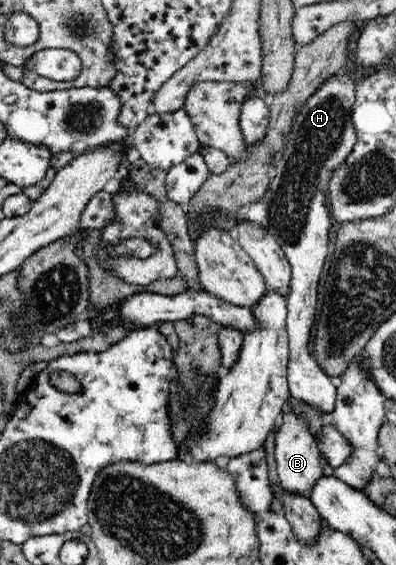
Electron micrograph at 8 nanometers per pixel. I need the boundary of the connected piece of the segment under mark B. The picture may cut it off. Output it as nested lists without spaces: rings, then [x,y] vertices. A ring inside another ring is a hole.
[[[289,401],[286,402],[286,405],[284,406],[284,409],[280,415],[279,423],[278,423],[280,429],[278,430],[278,433],[277,433],[277,436],[275,439],[274,456],[275,456],[275,460],[277,463],[277,469],[276,469],[277,475],[279,477],[279,481],[280,481],[280,485],[281,485],[282,489],[284,491],[286,491],[287,493],[300,493],[301,495],[308,495],[309,491],[311,491],[311,489],[313,489],[313,485],[315,485],[315,483],[317,483],[317,481],[319,481],[319,479],[321,479],[321,477],[323,477],[323,465],[324,465],[323,457],[319,451],[316,438],[313,436],[313,434],[311,434],[311,432],[309,432],[309,424],[299,415],[298,409],[291,410],[291,408],[289,408],[289,406],[287,406],[287,403],[289,403]]]

